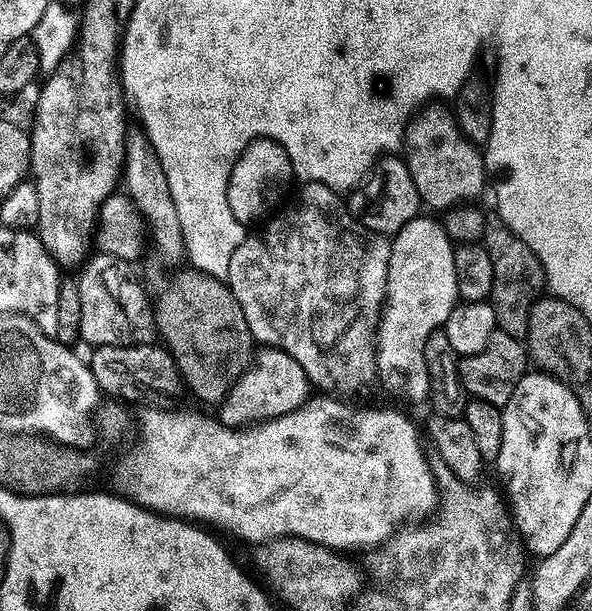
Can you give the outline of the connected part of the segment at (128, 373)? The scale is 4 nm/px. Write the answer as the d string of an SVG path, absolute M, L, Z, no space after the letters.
M157 342L137 343L127 347L124 345L95 347L88 366L98 383L99 392L110 397L142 395L145 391L155 391L158 395L178 395L184 391L182 372L178 370L176 361L165 346Z

